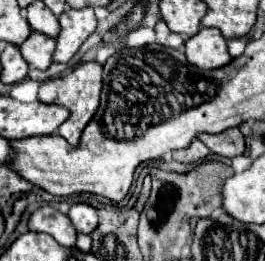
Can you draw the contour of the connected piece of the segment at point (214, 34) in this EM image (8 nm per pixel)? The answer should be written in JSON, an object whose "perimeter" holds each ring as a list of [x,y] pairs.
{"perimeter":[[[202,27],[192,35],[184,45],[184,53],[188,63],[200,69],[218,69],[232,59],[226,49],[226,39],[216,27]]]}

